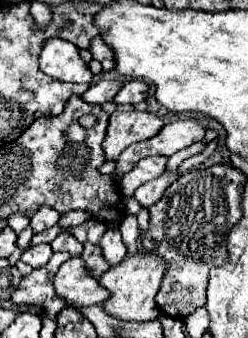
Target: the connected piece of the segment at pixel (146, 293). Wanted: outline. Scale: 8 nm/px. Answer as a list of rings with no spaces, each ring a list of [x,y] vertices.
[[[135,254],[135,256],[125,256],[121,266],[113,266],[107,270],[99,284],[109,290],[109,298],[103,302],[103,308],[109,316],[121,318],[121,320],[135,320],[135,322],[145,322],[145,320],[155,320],[159,316],[159,308],[155,302],[155,294],[161,286],[161,278],[167,270],[167,264],[163,258],[155,254]]]

